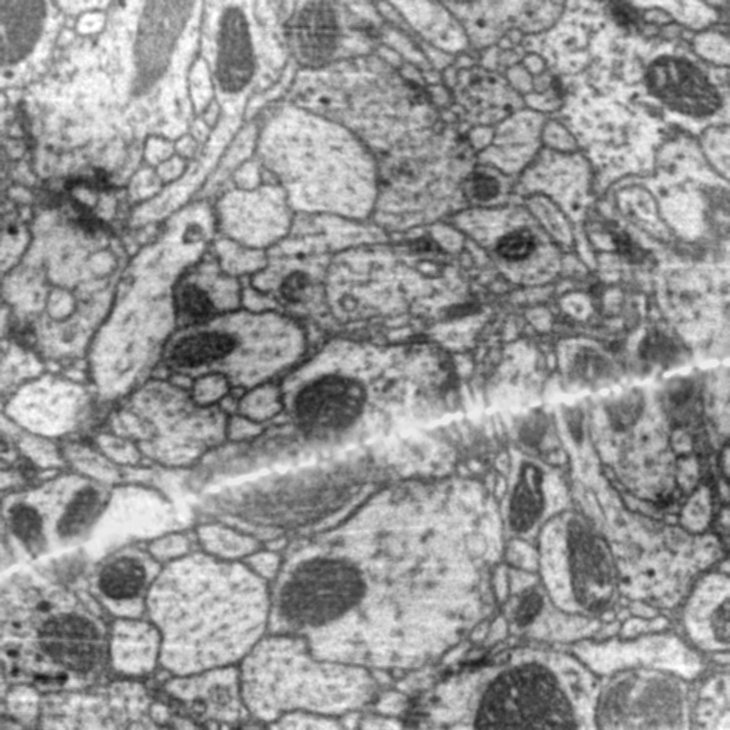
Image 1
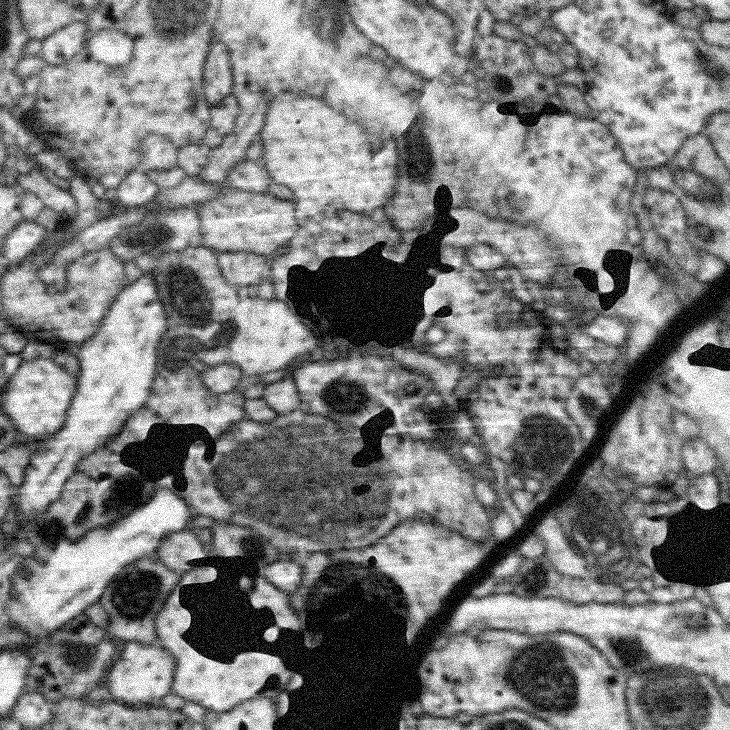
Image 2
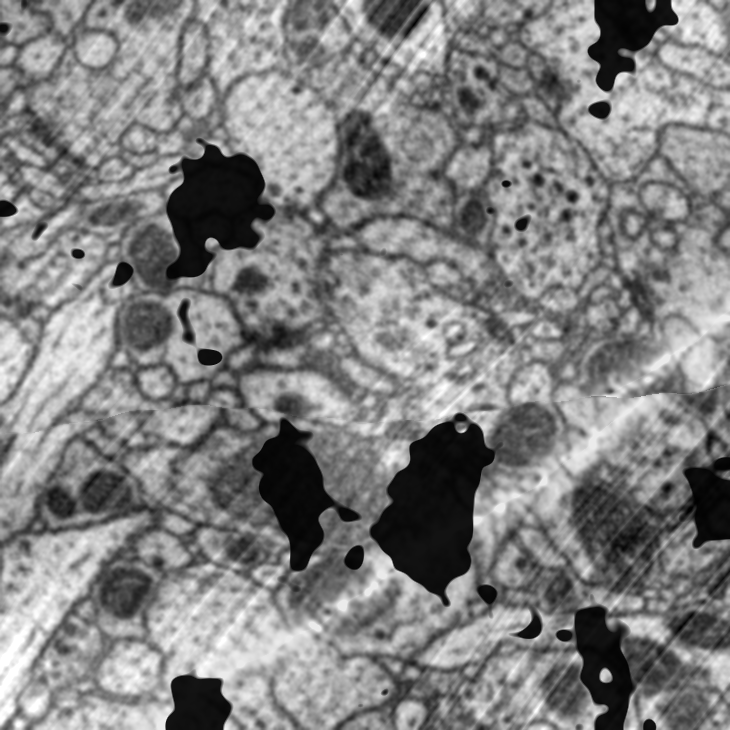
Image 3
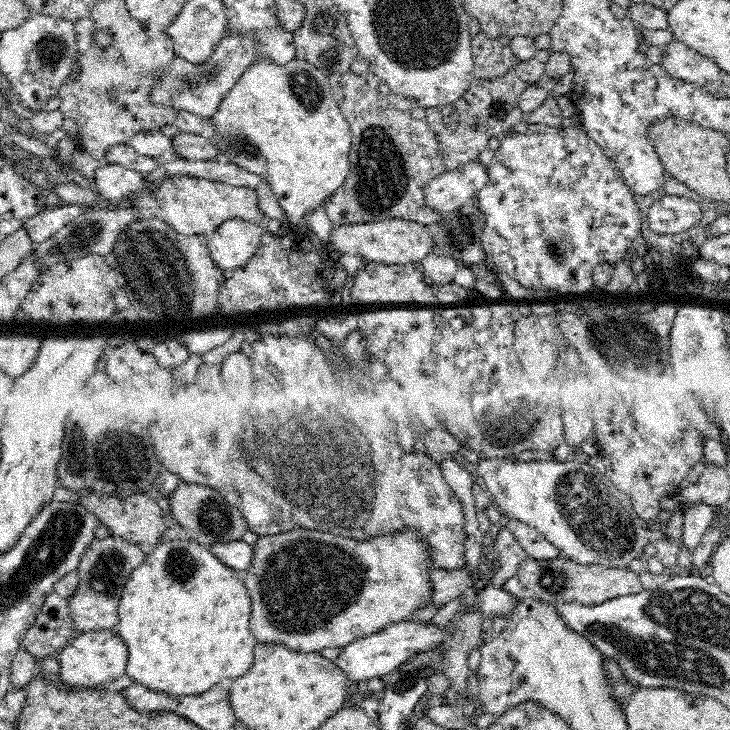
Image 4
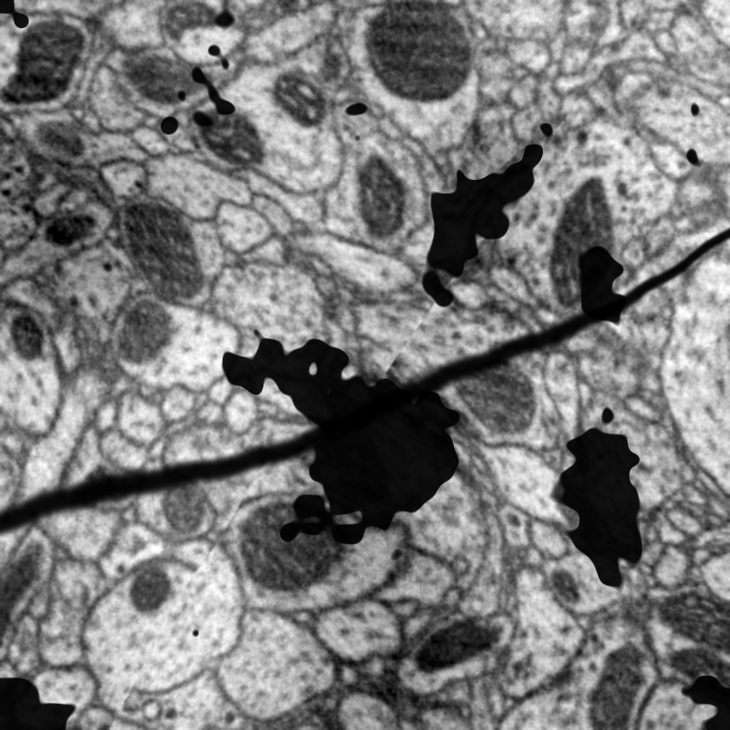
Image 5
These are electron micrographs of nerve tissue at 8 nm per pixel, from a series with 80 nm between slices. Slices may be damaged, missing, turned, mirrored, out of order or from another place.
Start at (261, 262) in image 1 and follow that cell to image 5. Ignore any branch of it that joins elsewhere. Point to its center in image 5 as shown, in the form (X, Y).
(240, 228)

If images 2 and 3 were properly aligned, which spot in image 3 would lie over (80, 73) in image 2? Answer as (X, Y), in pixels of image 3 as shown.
(66, 76)

